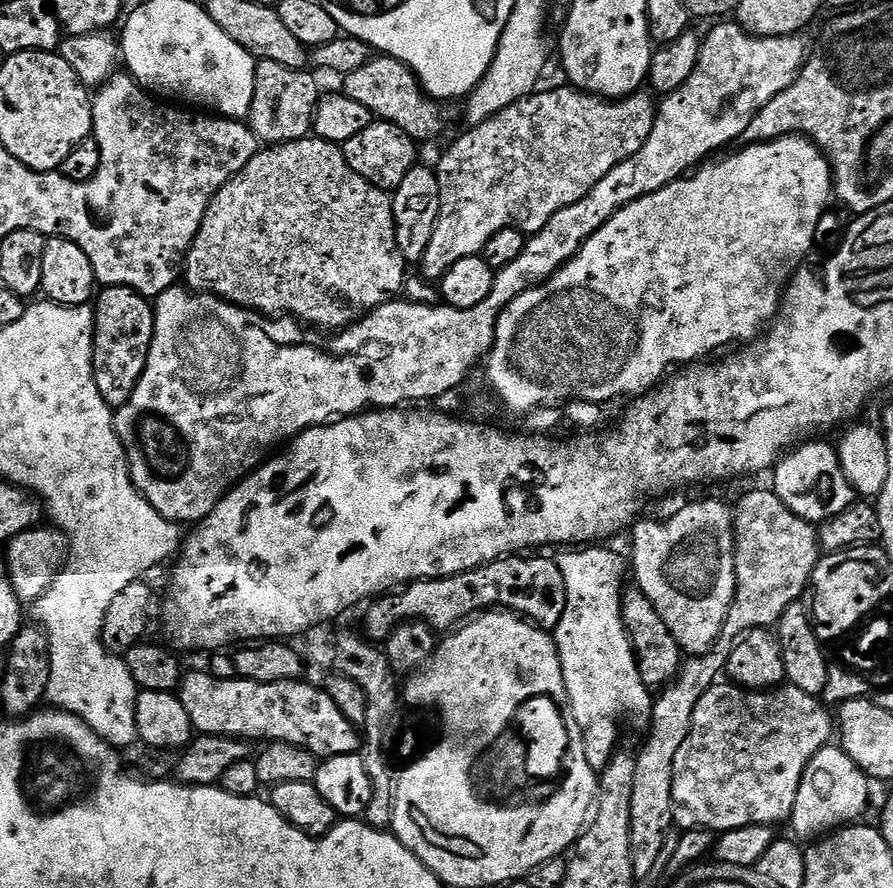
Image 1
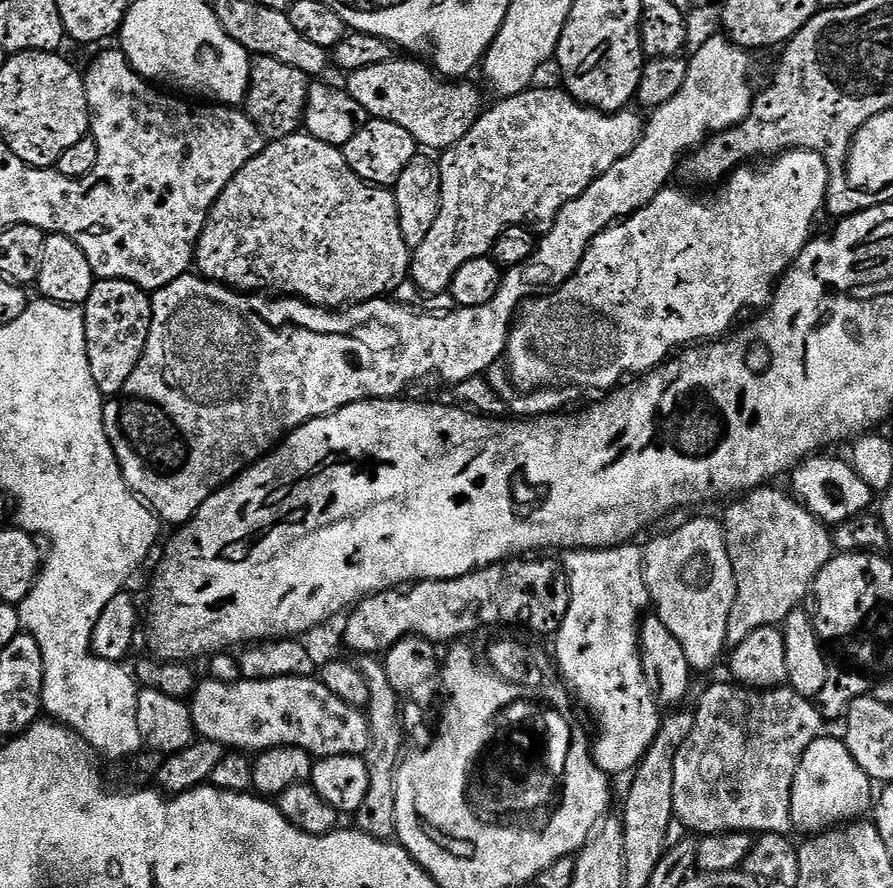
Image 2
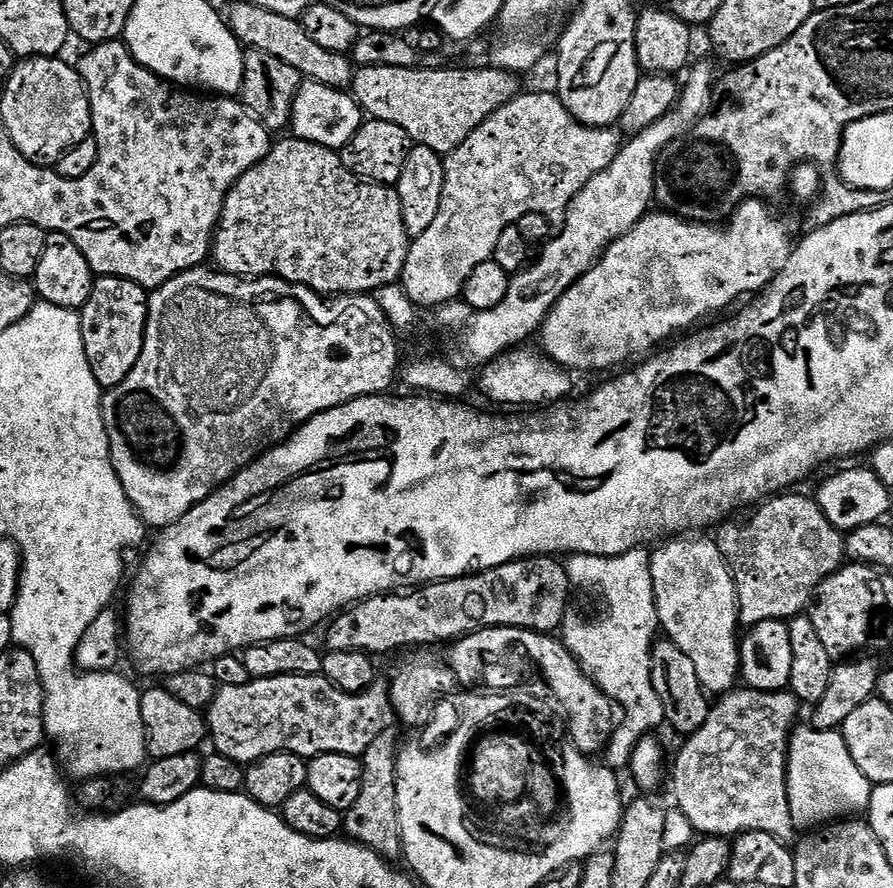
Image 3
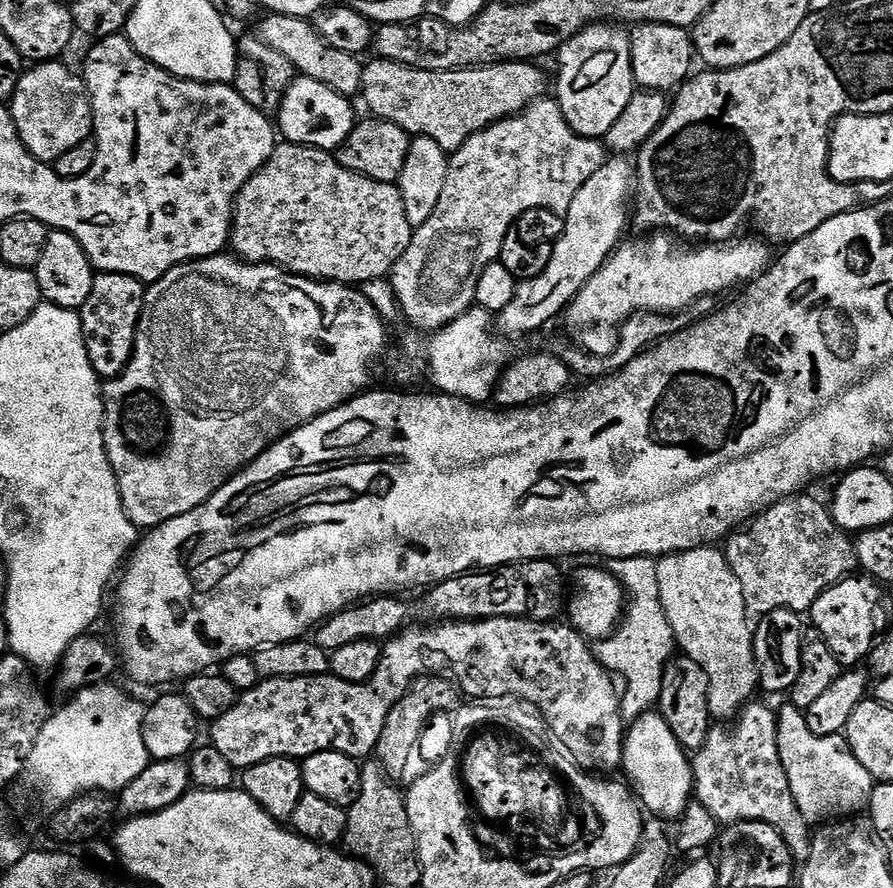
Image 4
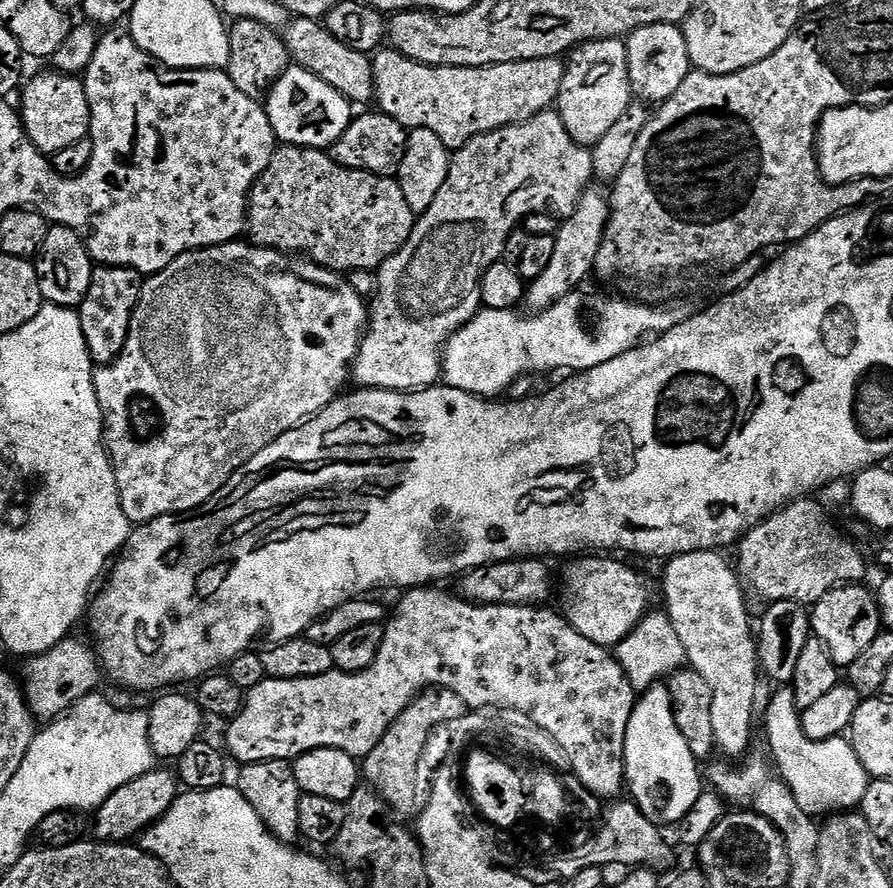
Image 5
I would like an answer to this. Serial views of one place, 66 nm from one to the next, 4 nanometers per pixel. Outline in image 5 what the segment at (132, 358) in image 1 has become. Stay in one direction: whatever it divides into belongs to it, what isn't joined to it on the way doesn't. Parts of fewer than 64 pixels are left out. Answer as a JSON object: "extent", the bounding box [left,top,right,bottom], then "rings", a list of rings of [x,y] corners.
{"extent":[78,264,141,365],"rings":[[[113,264],[93,267],[90,290],[86,290],[86,298],[78,309],[82,334],[86,338],[93,365],[112,364],[122,354],[126,338],[130,334],[130,318],[138,306],[141,283],[141,273],[135,272],[132,268]]]}

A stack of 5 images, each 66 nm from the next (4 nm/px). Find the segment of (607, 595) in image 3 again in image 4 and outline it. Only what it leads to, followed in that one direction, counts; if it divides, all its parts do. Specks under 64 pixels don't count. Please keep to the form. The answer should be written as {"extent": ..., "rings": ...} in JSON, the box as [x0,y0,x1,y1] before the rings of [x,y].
{"extent":[594,556,678,721],"rings":[[[651,556],[614,560],[611,561],[610,571],[624,589],[626,603],[623,615],[612,635],[599,641],[594,651],[600,665],[618,677],[622,685],[622,711],[629,721],[633,721],[659,705],[662,674],[678,645],[674,638],[674,630],[670,626],[670,618],[666,618],[666,610],[658,594],[657,561]]]}

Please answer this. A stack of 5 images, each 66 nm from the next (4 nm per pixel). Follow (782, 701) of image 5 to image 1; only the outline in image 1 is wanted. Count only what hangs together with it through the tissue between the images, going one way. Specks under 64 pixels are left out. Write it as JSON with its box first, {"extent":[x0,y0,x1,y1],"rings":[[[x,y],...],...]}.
{"extent":[791,746,870,842],"rings":[[[825,746],[814,754],[802,774],[798,798],[794,802],[791,835],[800,842],[815,842],[853,822],[868,808],[870,777],[844,752],[843,747]]]}

